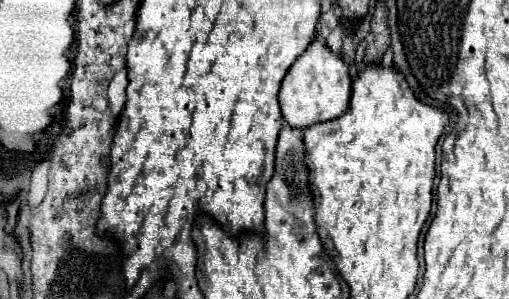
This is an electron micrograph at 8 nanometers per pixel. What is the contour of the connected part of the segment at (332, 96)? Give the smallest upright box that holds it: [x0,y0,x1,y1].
[278,40,352,128]

